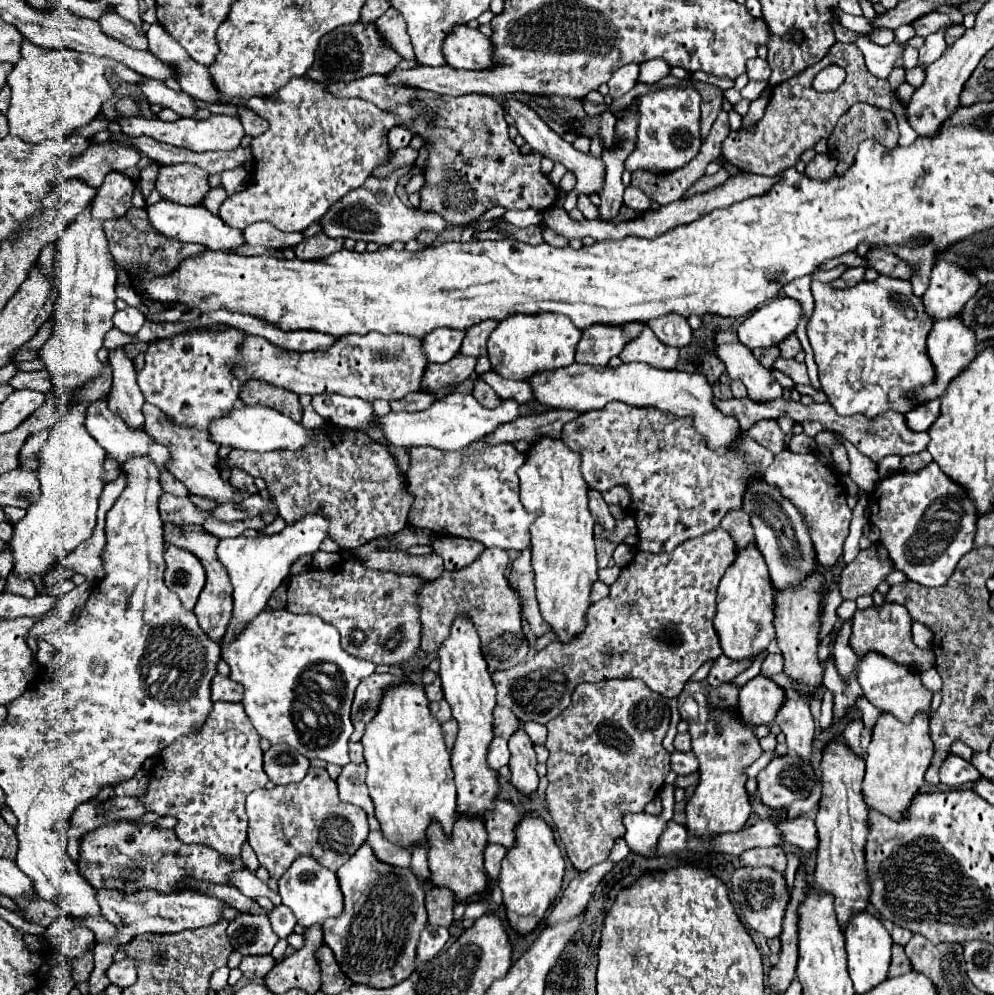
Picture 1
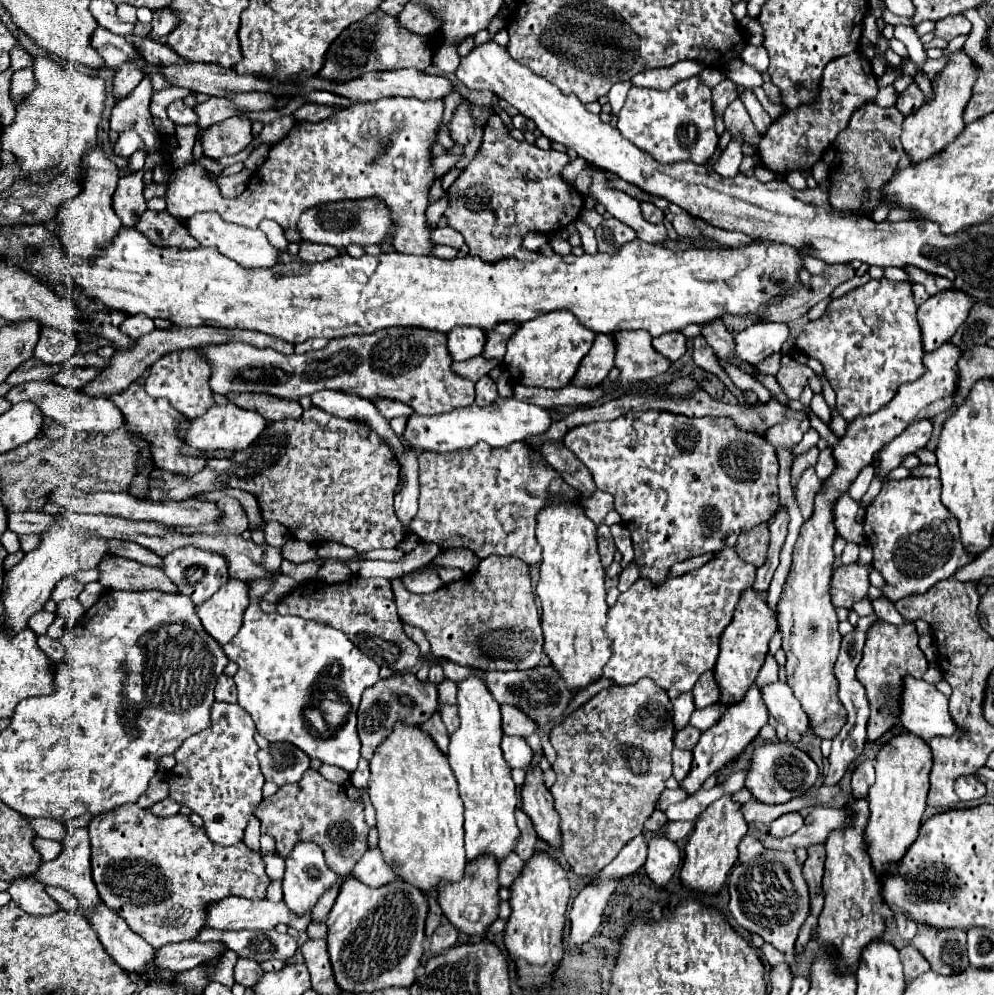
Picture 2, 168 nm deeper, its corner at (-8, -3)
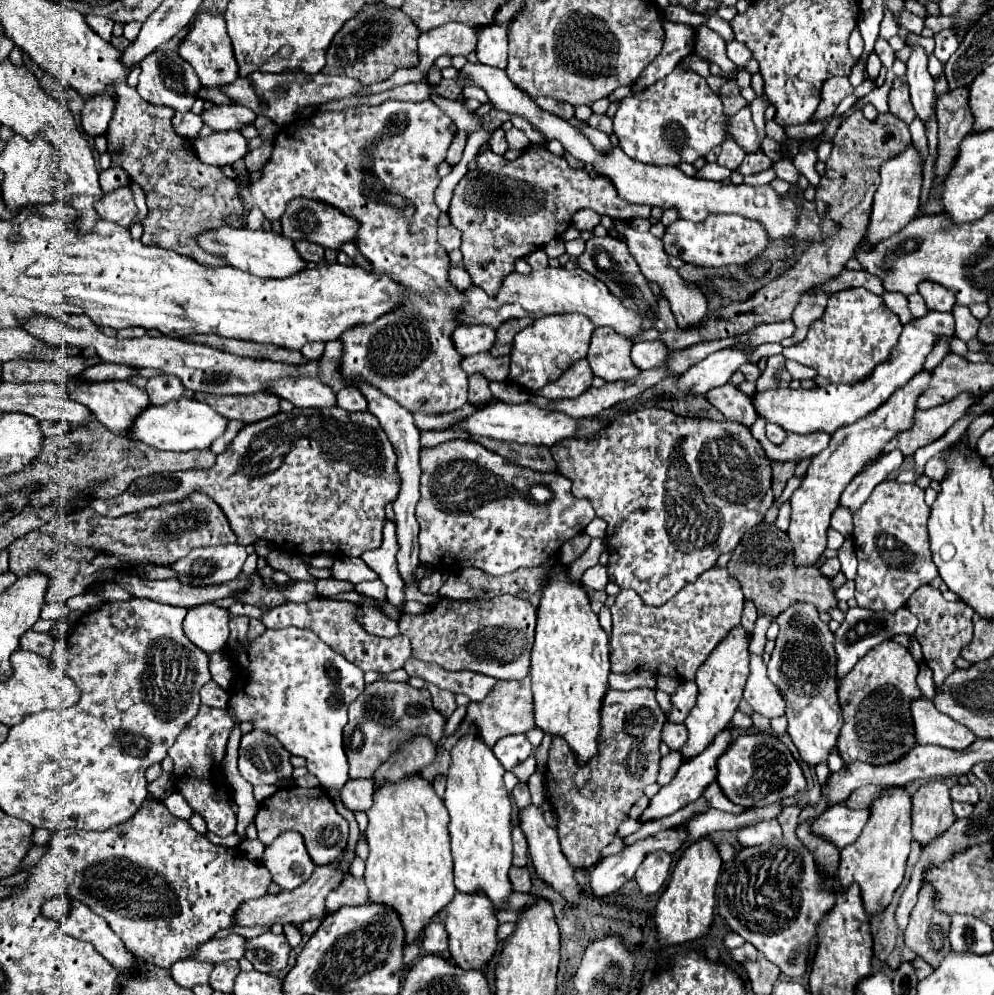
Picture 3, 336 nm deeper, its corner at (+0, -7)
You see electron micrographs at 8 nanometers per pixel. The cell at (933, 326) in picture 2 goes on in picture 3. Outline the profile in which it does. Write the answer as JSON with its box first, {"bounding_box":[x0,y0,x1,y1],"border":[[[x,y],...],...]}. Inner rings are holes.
{"bounding_box":[753,311,955,433],"border":[[[927,311],[923,317],[911,319],[909,323],[905,323],[903,333],[899,337],[901,341],[893,349],[889,363],[879,365],[873,371],[873,375],[867,377],[865,381],[861,381],[857,385],[833,385],[831,383],[827,387],[813,387],[813,389],[805,389],[805,387],[771,389],[771,391],[757,393],[753,397],[753,405],[759,415],[763,415],[769,423],[781,425],[787,433],[791,433],[791,431],[793,433],[811,433],[811,431],[833,433],[835,429],[865,417],[867,413],[877,409],[881,403],[885,403],[889,399],[889,395],[893,393],[893,389],[899,389],[915,373],[919,373],[923,369],[925,357],[929,355],[929,349],[933,349],[937,339],[943,335],[953,335],[953,333],[955,333],[955,319],[951,313]]]}

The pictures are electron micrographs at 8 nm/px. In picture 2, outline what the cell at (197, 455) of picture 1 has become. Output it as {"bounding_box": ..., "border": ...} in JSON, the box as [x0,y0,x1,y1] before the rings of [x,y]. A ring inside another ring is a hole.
{"bounding_box":[109,383,207,473],"border":[[[137,383],[129,385],[125,391],[121,393],[115,393],[115,395],[109,395],[109,399],[119,407],[119,411],[123,413],[123,419],[125,419],[125,429],[129,433],[137,433],[139,437],[143,437],[143,441],[147,441],[153,449],[151,449],[151,455],[153,455],[153,461],[157,467],[165,469],[165,471],[171,471],[171,473],[197,473],[205,467],[205,461],[207,461],[207,455],[201,455],[201,457],[185,457],[181,453],[177,453],[177,449],[183,445],[183,441],[177,437],[177,425],[181,421],[185,421],[185,417],[181,413],[177,413],[177,409],[173,409],[169,405],[169,401],[165,399],[153,399],[145,393],[145,389]]]}

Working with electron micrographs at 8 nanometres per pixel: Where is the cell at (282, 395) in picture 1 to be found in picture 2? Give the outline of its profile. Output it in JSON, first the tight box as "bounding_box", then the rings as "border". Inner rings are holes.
{"bounding_box":[225,393,303,421],"border":[[[229,393],[225,397],[231,403],[239,405],[241,409],[249,409],[249,411],[259,413],[267,421],[297,419],[303,413],[303,409],[297,401],[287,401],[287,399],[265,395],[265,393]]]}

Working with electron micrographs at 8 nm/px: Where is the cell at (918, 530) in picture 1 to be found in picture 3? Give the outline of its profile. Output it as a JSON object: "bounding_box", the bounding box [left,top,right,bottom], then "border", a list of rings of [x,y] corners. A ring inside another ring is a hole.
{"bounding_box":[853,481,939,611],"border":[[[883,481],[879,483],[871,497],[857,509],[853,515],[855,531],[855,553],[859,559],[859,569],[855,577],[855,599],[859,607],[873,609],[873,611],[897,611],[905,607],[907,599],[921,587],[931,583],[939,571],[933,565],[931,549],[929,549],[929,533],[927,533],[927,519],[929,519],[929,505],[925,503],[923,489],[915,483],[897,483],[897,481]]]}

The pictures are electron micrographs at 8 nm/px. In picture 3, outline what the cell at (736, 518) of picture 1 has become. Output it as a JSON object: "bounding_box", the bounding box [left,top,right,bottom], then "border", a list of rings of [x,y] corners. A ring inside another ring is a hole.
{"bounding_box":[727,523,837,617],"border":[[[761,523],[749,529],[749,533],[745,533],[737,549],[731,553],[727,571],[741,583],[745,599],[755,603],[759,615],[777,617],[795,601],[813,603],[819,611],[831,611],[837,607],[831,577],[821,577],[819,567],[795,569],[791,539],[787,533],[777,529],[775,523]]]}

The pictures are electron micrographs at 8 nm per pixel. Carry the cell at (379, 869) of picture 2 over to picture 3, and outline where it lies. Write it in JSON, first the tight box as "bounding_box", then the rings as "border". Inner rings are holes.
{"bounding_box":[325,873,369,913],"border":[[[345,873],[343,881],[339,883],[339,887],[333,889],[327,895],[325,911],[327,913],[333,913],[333,911],[337,911],[343,905],[363,905],[363,903],[369,901],[367,893],[369,891],[365,889],[365,881],[363,879],[357,879],[351,873]]]}

